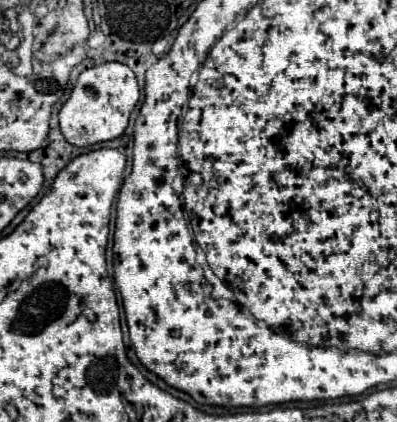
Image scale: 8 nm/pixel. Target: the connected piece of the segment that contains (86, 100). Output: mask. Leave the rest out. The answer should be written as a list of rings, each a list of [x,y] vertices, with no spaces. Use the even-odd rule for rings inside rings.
[[[104,62],[100,66],[88,68],[78,76],[78,82],[60,110],[60,128],[64,134],[73,134],[66,140],[77,147],[88,147],[90,144],[106,142],[118,138],[126,126],[130,112],[134,110],[140,98],[140,90],[134,78],[134,72],[120,62]]]

